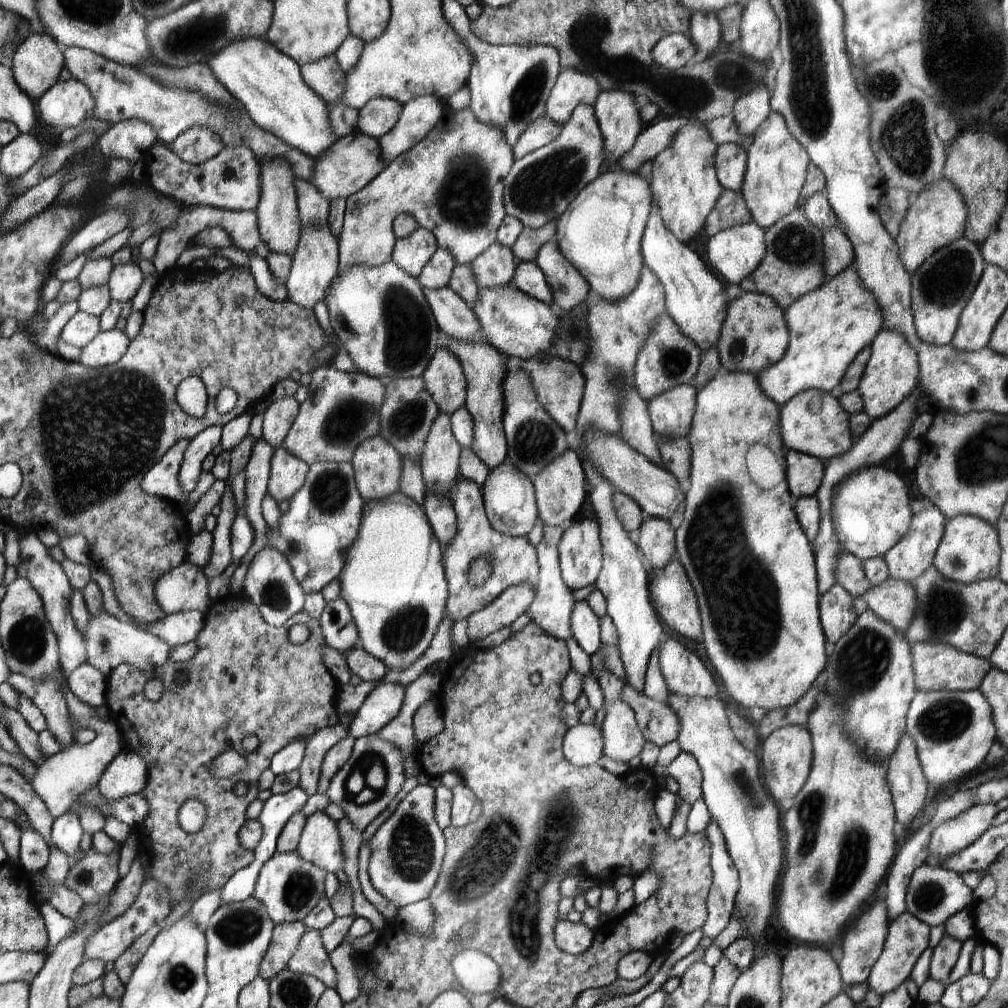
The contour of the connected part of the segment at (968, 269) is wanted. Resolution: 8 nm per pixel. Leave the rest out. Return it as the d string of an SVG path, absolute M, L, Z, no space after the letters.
M960 237L933 252L932 256L911 272L913 319L922 342L932 346L951 344L962 309L970 300L986 265L979 245L966 237Z

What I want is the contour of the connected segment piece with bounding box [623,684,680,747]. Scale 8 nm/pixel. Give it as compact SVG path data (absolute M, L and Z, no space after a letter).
M628 684L623 691L623 699L636 712L637 722L646 741L650 740L663 747L677 740L680 721L670 705L656 699L652 700L648 695L634 690Z

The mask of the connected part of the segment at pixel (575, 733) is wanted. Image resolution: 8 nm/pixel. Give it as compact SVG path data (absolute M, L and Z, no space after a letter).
M581 722L565 734L565 757L577 767L589 767L598 762L603 755L605 742L595 724L585 725Z

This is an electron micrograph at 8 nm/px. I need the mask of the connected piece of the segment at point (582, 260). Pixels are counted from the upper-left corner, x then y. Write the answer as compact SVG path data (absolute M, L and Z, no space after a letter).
M629 168L610 169L586 185L556 220L554 242L562 250L562 254L581 271L591 289L605 301L620 300L632 293L637 286L645 264L642 240L653 205L652 183L644 175L634 173Z

